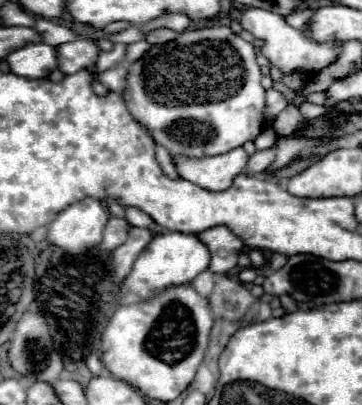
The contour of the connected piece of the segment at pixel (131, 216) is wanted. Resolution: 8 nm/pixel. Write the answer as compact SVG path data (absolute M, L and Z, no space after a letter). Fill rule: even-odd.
M131 208L131 210L127 210L125 212L127 214L127 222L129 224L133 224L133 226L139 226L139 228L149 228L153 234L161 234L161 232L165 232L151 216L147 216L145 212L141 212L141 210L135 210L135 208Z

